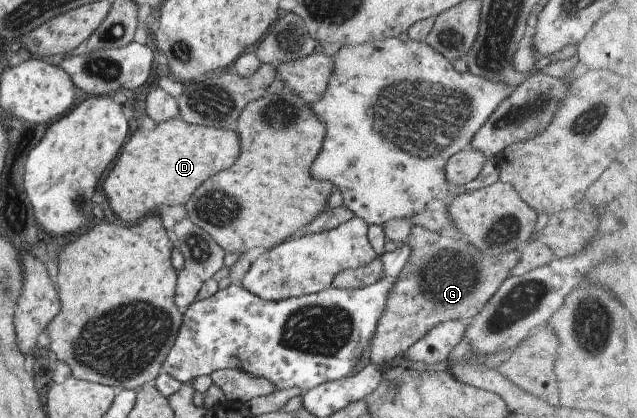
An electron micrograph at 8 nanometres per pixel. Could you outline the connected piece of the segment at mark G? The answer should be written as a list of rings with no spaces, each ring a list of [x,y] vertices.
[[[413,227],[403,243],[409,245],[411,255],[405,261],[386,297],[369,353],[370,364],[383,366],[414,345],[431,327],[456,318],[467,319],[481,309],[509,271],[519,261],[519,250],[501,255],[483,255],[471,243],[455,237],[443,237],[423,227]]]

